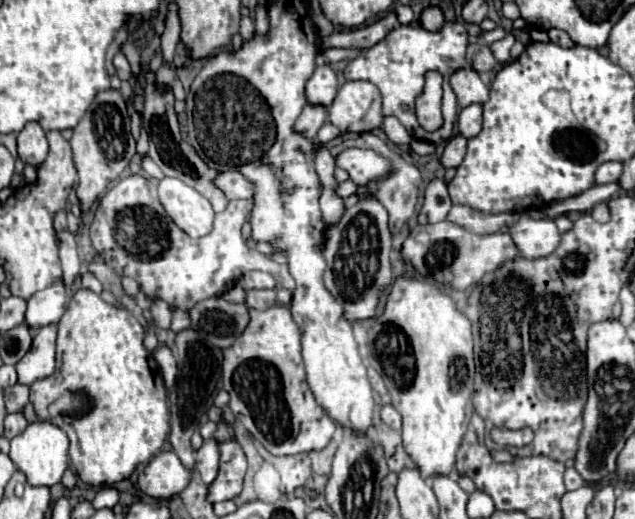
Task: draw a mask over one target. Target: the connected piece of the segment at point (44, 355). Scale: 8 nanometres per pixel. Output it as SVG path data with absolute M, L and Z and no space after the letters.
M56 325L42 327L32 337L30 351L16 363L18 383L32 385L38 379L50 377L54 373L54 345L56 345Z

